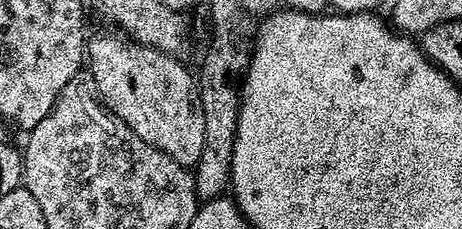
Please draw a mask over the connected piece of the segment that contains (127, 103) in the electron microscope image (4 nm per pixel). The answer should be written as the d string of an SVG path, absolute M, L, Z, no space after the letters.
M104 30L108 32L100 32L96 37L89 39L86 44L86 68L92 73L94 82L96 83L96 95L100 97L105 108L117 116L126 126L130 126L130 130L134 130L134 134L138 134L138 138L142 138L142 142L146 142L150 146L154 146L158 150L162 150L166 154L170 154L170 158L174 158L174 162L185 166L195 166L198 157L202 155L202 146L206 138L206 122L202 118L202 102L200 101L200 86L195 75L192 76L183 68L181 61L175 56L169 56L166 52L159 52L157 48L150 46L142 46L135 42L126 42L123 35L117 34L112 30Z

